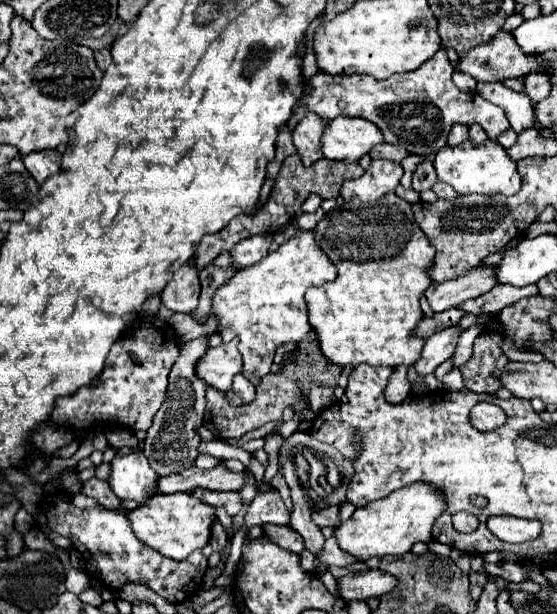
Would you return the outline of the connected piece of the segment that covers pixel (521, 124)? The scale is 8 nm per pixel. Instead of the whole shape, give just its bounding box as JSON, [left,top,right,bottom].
[477,82,535,134]

